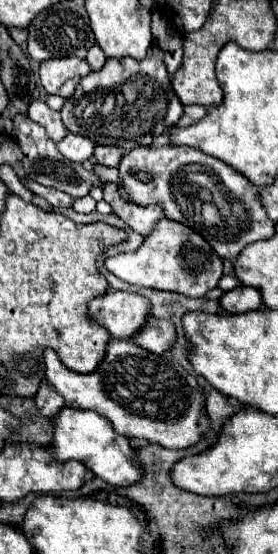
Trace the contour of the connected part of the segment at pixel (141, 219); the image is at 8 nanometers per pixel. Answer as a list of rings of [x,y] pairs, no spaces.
[[[107,183],[103,187],[103,199],[111,205],[113,213],[117,217],[121,217],[133,231],[141,233],[141,235],[149,235],[153,229],[153,223],[157,219],[163,217],[163,211],[157,205],[149,205],[149,207],[141,207],[141,205],[131,205],[125,203],[119,195],[119,187],[117,183]]]

